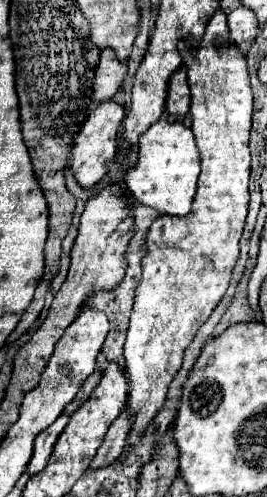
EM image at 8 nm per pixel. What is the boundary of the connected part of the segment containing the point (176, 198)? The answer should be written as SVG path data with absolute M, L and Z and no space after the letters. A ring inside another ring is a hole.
M157 120L141 134L137 162L125 170L125 186L139 204L159 214L185 216L191 210L199 178L199 150L191 128L181 122Z

